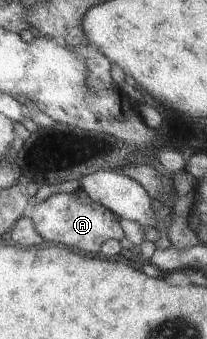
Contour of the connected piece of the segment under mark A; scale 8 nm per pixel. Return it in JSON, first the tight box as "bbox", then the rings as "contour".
{"bbox":[25,188,124,256],"contour":[[[80,188],[69,192],[62,190],[60,193],[52,194],[40,204],[32,202],[31,205],[25,216],[33,220],[36,230],[45,241],[62,243],[70,249],[78,248],[80,253],[89,256],[99,256],[100,247],[106,241],[120,241],[124,238],[119,216],[90,200],[86,192]]]}

